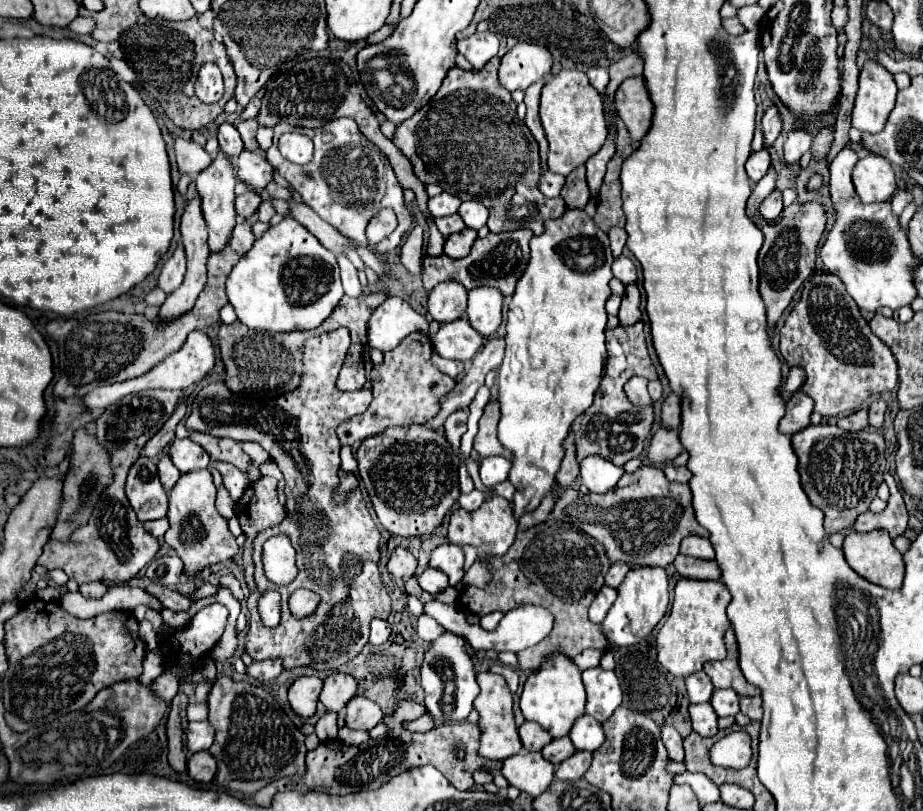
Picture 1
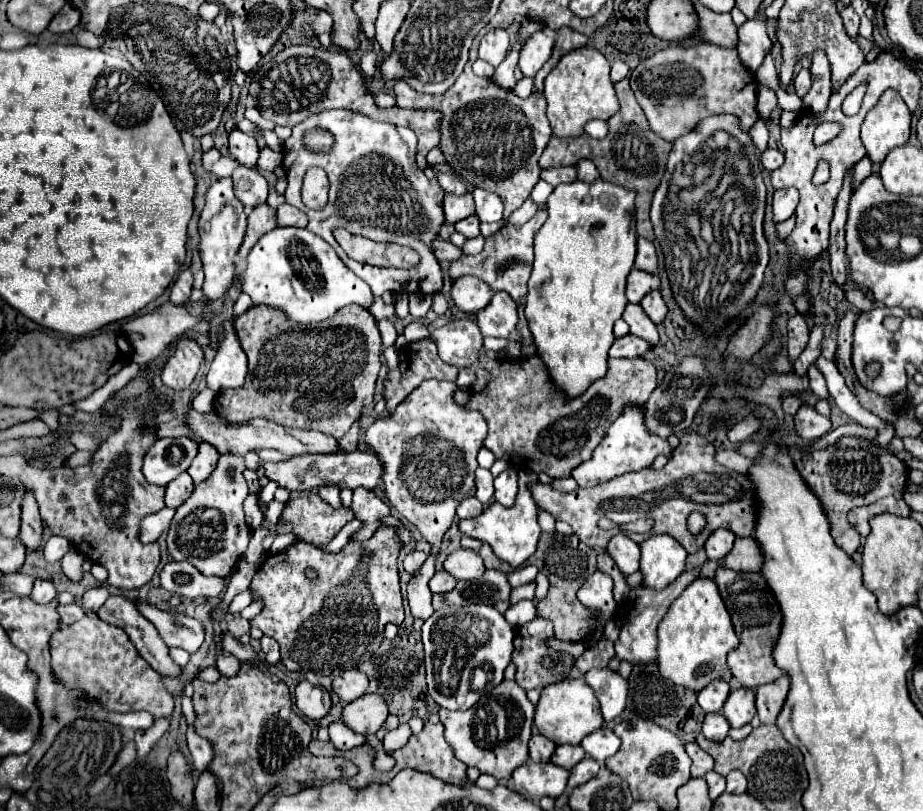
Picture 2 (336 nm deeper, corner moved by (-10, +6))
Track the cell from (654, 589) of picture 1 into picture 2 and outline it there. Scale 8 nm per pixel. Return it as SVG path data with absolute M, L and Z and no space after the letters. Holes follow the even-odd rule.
M656 534L644 540L640 548L640 570L644 574L644 584L648 588L662 590L668 586L668 582L674 582L676 576L684 572L688 552L672 536Z

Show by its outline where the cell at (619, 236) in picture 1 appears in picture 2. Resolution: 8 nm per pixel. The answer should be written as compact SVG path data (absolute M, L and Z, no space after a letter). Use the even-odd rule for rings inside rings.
M638 238L638 254L636 254L636 264L634 264L636 270L644 270L644 272L650 272L650 274L658 274L658 254L656 254L656 248L652 242L644 240L644 238Z

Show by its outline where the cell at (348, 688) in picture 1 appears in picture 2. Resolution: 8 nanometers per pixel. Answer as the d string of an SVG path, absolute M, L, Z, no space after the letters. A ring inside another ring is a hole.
M356 668L354 670L346 670L346 672L342 672L340 676L334 678L332 690L338 694L338 698L344 704L348 704L348 702L352 702L352 700L356 700L356 698L366 694L368 676L364 672L360 672L360 670L356 670Z

